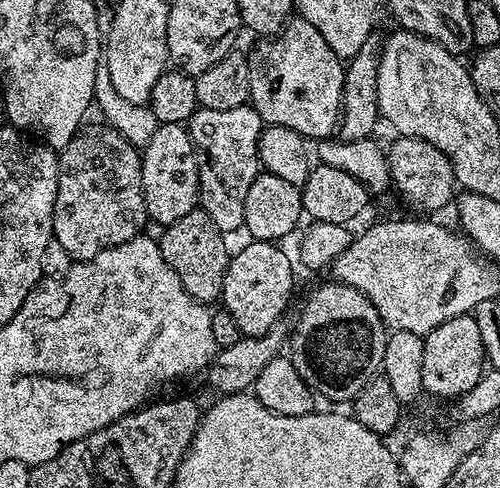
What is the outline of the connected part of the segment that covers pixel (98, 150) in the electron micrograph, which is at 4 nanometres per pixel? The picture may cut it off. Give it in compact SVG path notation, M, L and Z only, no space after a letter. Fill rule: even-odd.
M99 123L81 127L76 137L58 152L58 190L52 215L52 235L76 262L93 260L102 254L102 250L141 235L143 228L140 227L148 220L140 152L129 140L122 138L118 130L109 128L107 123Z

